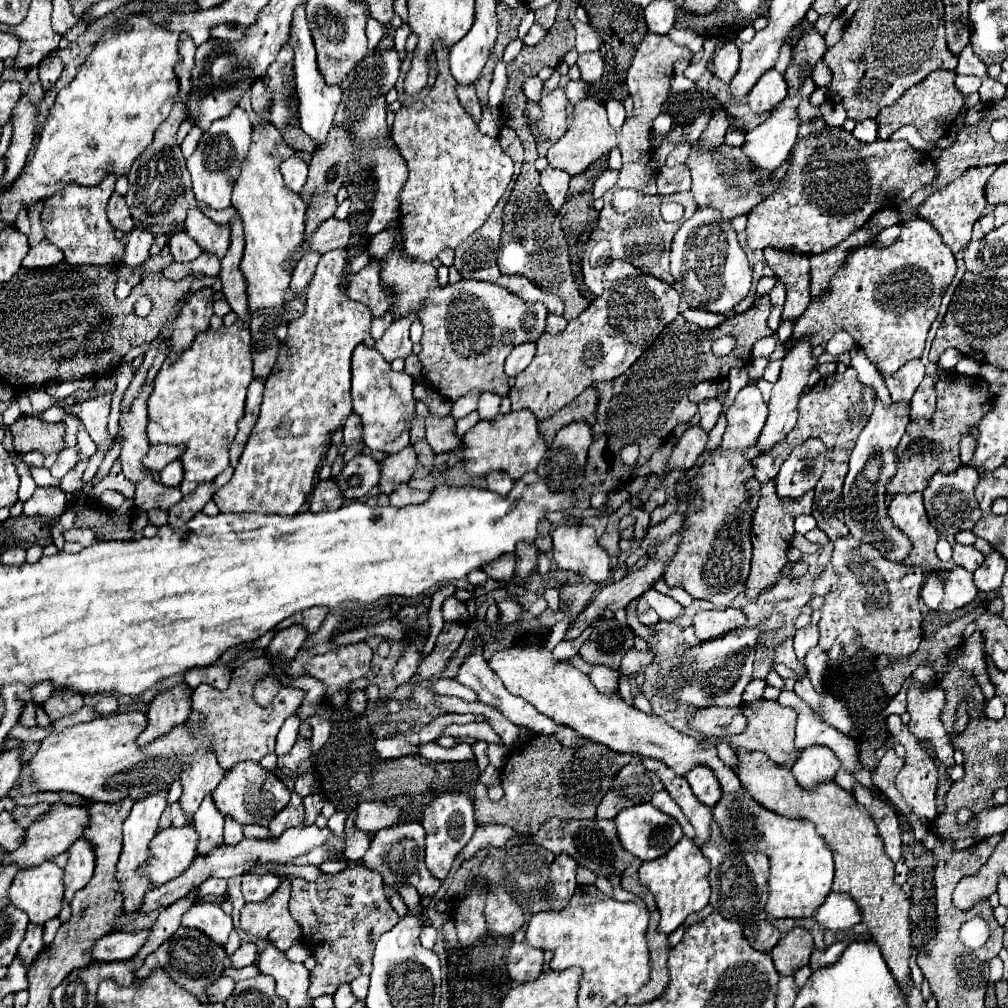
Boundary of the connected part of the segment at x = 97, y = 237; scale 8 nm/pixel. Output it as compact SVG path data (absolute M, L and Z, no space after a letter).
M107 176L99 186L85 188L77 184L69 184L55 198L45 200L43 208L43 228L47 232L47 240L53 242L65 254L65 262L71 266L93 264L93 266L119 266L123 260L125 244L119 244L115 238L115 228L109 224L105 216L105 204L115 192L115 176Z

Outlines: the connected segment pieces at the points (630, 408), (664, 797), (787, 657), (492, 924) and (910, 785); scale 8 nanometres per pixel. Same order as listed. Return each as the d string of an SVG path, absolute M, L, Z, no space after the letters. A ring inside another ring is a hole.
M763 296L759 302L755 302L747 312L735 314L731 318L725 318L723 324L711 330L703 330L691 322L687 322L683 316L673 320L665 332L657 338L657 344L649 348L625 376L619 376L611 382L595 384L595 390L599 394L597 404L597 422L591 426L593 432L593 444L589 446L587 466L585 466L585 482L593 484L593 490L611 492L619 486L623 486L627 480L631 480L633 466L625 466L619 458L619 452L625 444L637 444L641 454L637 460L637 466L643 466L649 462L655 448L665 444L673 432L673 428L681 422L687 422L695 416L697 404L691 404L687 394L693 386L699 382L726 379L731 368L743 368L751 360L753 344L759 338L771 336L771 328L767 326L767 316L771 310L769 296ZM721 336L735 336L737 346L735 350L725 356L717 358L711 352L713 340Z
M665 790L653 794L653 806L659 808L661 812L673 816L673 818L679 822L679 826L683 828L683 834L685 834L687 838L695 838L695 836L693 836L693 834L695 834L695 832L693 832L693 826L689 824L689 820L685 818L685 814L683 814L681 808L677 806L677 802L675 802L675 800L665 792Z
M793 638L783 640L783 642L775 648L775 662L785 664L787 668L791 668L791 670L797 672L797 674L805 674L805 672L807 672L807 670L801 666L801 662L797 660L795 652L793 652Z
M495 886L489 892L485 918L487 918L487 930L491 930L493 936L511 936L525 924L521 906L505 892L503 886Z
M897 714L887 716L887 728L893 734L893 738L903 744L905 748L905 766L901 768L899 776L895 779L895 786L899 788L899 792L903 794L905 802L909 804L909 808L921 818L929 818L931 822L937 818L937 810L935 810L935 788L937 788L937 766L933 762L933 758L929 756L929 752L925 750L925 746L909 732L909 728L901 722L901 718ZM933 802L933 804L929 804Z

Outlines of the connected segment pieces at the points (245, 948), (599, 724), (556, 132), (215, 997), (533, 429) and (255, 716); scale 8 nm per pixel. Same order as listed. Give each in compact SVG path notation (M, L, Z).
M245 942L239 946L239 950L229 956L231 958L231 966L233 968L243 968L243 966L251 966L255 962L255 956L257 956L257 948L251 944L251 942Z
M511 646L507 650L495 652L489 660L489 666L503 680L505 688L511 694L525 698L551 720L577 728L581 736L597 744L605 744L615 752L631 752L639 756L657 758L681 776L687 776L687 772L695 766L707 766L715 772L723 794L735 794L741 790L739 778L729 766L719 760L717 750L713 746L703 748L705 740L673 730L663 718L655 714L645 714L629 706L619 696L605 696L597 692L587 674L579 672L569 662L553 662L551 652L543 650L541 646Z
M557 88L553 92L543 92L539 106L543 110L543 118L535 122L535 132L539 140L555 142L565 134L565 106L567 96L563 88Z
M219 976L219 980L215 980L215 982L205 990L205 994L207 994L209 1002L225 1002L225 1000L229 998L229 994L233 992L233 986L235 986L235 982L233 982L231 978Z
M529 410L499 414L493 420L479 420L467 434L463 436L463 466L465 472L475 476L487 476L489 472L503 470L513 480L519 480L527 472L535 472L541 462L547 446L541 434L537 432L537 418Z
M251 658L239 668L235 668L231 684L227 690L219 692L207 684L201 684L193 692L193 710L205 716L205 726L203 726L203 736L205 744L209 750L215 750L217 764L223 770L229 770L237 762L253 760L259 762L265 754L275 750L275 738L283 722L297 712L301 706L305 692L303 690L293 690L293 688L283 688L275 696L269 708L263 708L255 702L253 698L253 688L259 680L263 680L269 674L271 662L267 658Z

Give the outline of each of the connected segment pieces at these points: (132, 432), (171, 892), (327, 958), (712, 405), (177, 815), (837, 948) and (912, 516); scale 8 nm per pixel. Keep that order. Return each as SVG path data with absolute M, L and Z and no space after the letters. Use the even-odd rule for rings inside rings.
M151 384L143 386L143 392L133 402L131 410L127 414L121 414L119 422L119 436L123 438L123 450L119 460L123 462L123 474L133 484L145 478L145 466L141 460L149 452L149 440L147 440L147 398L151 394Z
M303 826L303 828L289 828L285 830L279 838L263 838L263 840L255 840L255 838L245 838L241 844L237 846L225 846L221 848L221 852L215 852L213 856L207 856L205 860L201 860L197 856L197 860L193 860L193 864L189 866L189 870L181 876L177 876L177 880L171 880L169 884L157 886L155 890L145 894L145 904L141 908L141 914L145 912L153 912L153 910L161 910L171 906L173 902L177 902L179 898L183 898L191 888L201 886L209 876L217 876L217 878L233 878L233 876L241 876L247 874L253 866L259 864L311 864L311 866L321 866L325 860L329 860L329 854L335 850L337 860L343 856L345 850L345 836L337 838L333 836L333 832L329 828L319 828L319 826Z
M349 862L339 874L325 874L315 882L295 876L281 878L291 882L289 912L301 928L301 944L307 946L317 960L311 970L309 996L319 998L323 994L335 994L341 984L349 984L361 974L371 974L375 942L399 922L397 912L383 896L381 876L369 872L361 862Z
M717 398L713 400L703 400L699 402L699 414L701 414L701 428L705 428L705 432L709 432L715 424L717 424L717 418L719 414L723 412L723 406Z
M175 802L173 806L167 806L165 812L161 814L157 832L165 830L165 828L169 828L169 826L183 826L183 824L189 824L189 820L185 820L185 812L181 812L179 802Z
M843 940L843 942L835 942L835 944L831 944L831 946L823 948L823 950L815 950L815 952L811 954L811 962L809 962L811 970L819 970L819 968L823 968L823 966L835 964L835 960L839 958L839 954L845 950L847 944L849 944L849 942Z
M897 494L889 504L889 516L897 524L897 528L913 540L913 550L903 564L935 568L939 564L939 558L935 554L935 544L939 536L937 530L929 524L921 494Z

